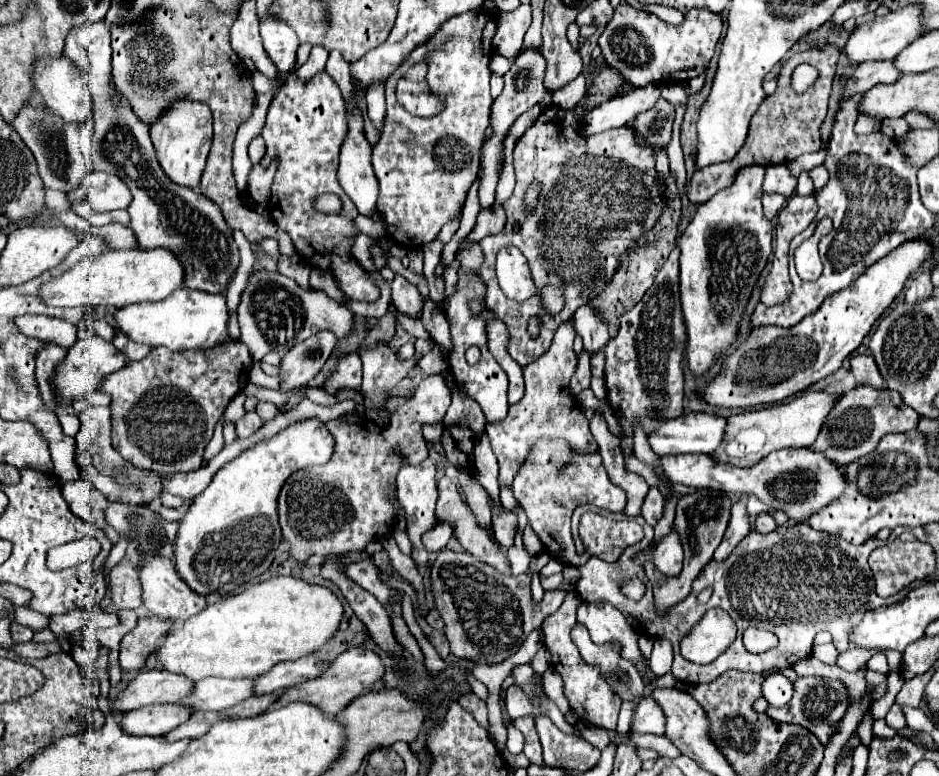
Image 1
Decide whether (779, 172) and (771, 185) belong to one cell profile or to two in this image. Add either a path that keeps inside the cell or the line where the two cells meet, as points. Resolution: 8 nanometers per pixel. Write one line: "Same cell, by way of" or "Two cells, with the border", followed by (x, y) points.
Same cell, by way of (772, 176)

